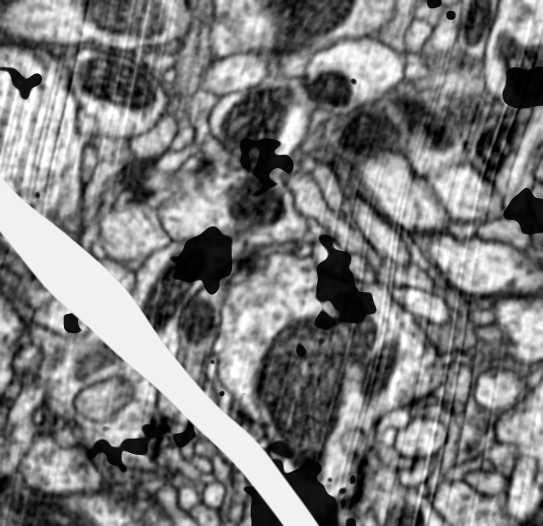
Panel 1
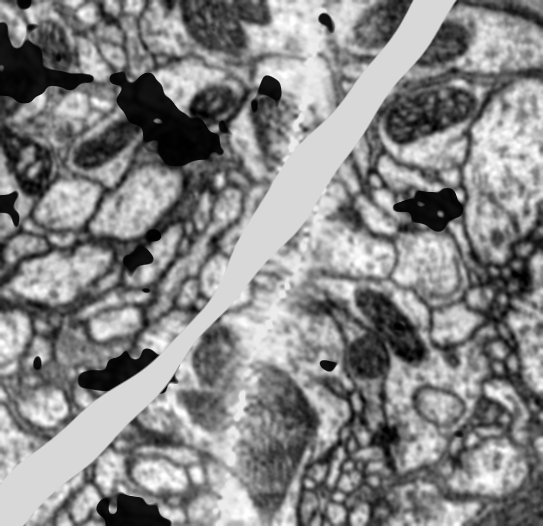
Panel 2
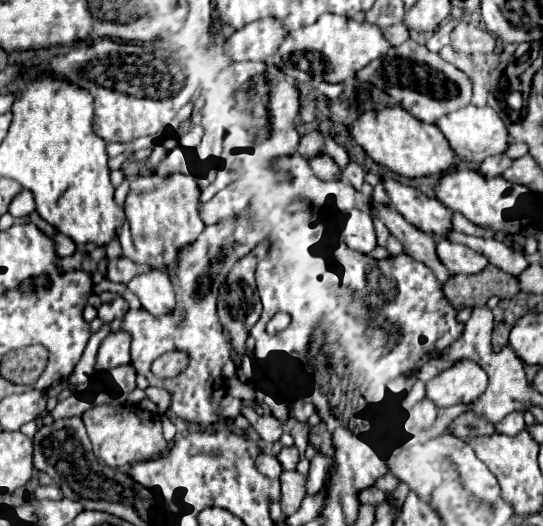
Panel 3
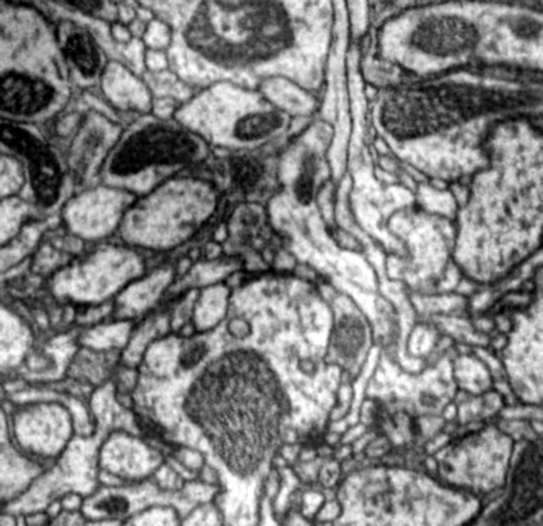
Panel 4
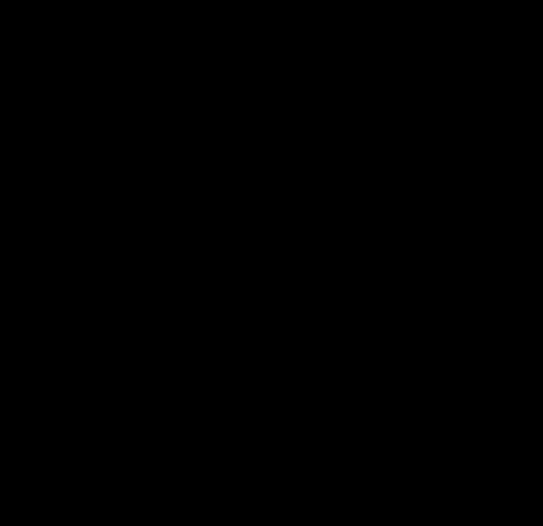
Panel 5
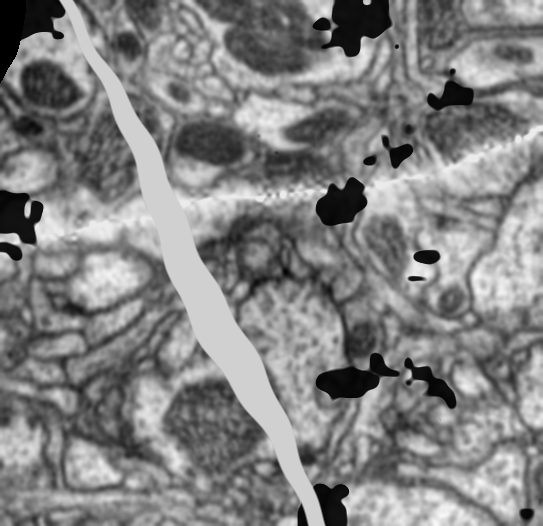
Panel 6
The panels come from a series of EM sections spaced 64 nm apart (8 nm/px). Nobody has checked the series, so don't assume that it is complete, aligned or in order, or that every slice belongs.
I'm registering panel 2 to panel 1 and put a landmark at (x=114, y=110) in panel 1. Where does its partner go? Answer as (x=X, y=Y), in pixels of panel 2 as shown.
(x=430, y=137)

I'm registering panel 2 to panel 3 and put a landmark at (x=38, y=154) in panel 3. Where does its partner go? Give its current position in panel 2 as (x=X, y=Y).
(x=529, y=170)

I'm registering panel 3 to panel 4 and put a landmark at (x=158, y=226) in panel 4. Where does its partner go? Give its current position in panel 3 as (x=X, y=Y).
(x=407, y=153)

